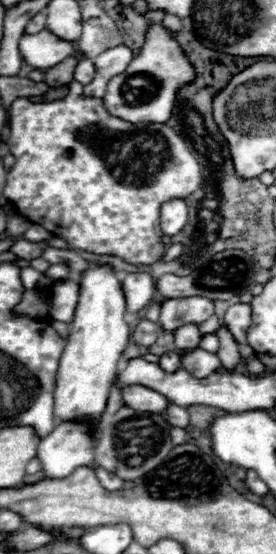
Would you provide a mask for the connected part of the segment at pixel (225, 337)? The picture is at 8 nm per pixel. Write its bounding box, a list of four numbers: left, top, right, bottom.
[216,328,242,370]

